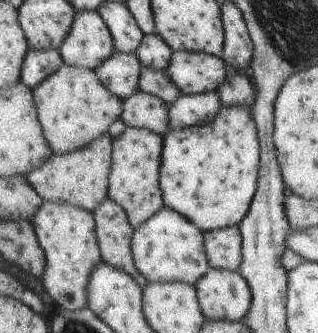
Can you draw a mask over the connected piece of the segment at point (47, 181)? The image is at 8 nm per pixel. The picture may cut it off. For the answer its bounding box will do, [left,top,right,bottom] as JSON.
[27,137,112,213]

